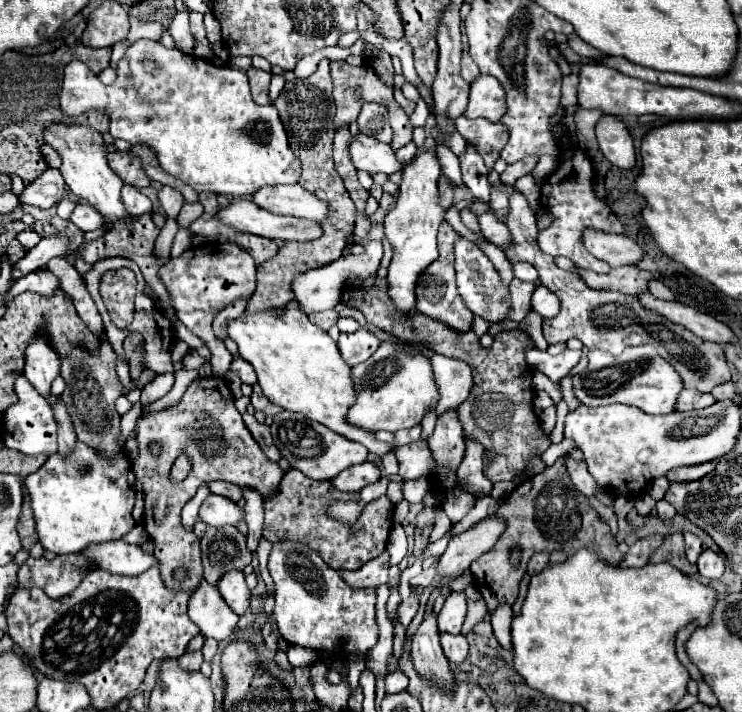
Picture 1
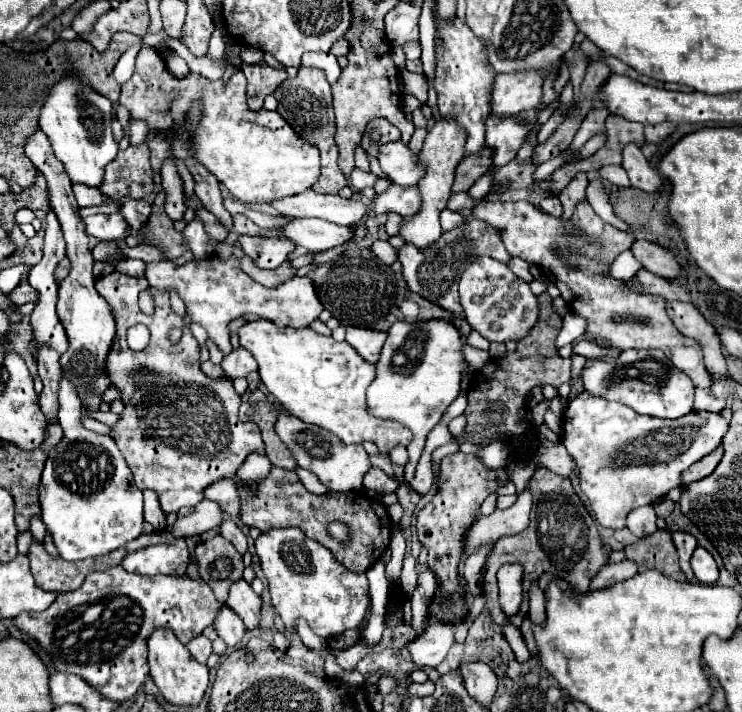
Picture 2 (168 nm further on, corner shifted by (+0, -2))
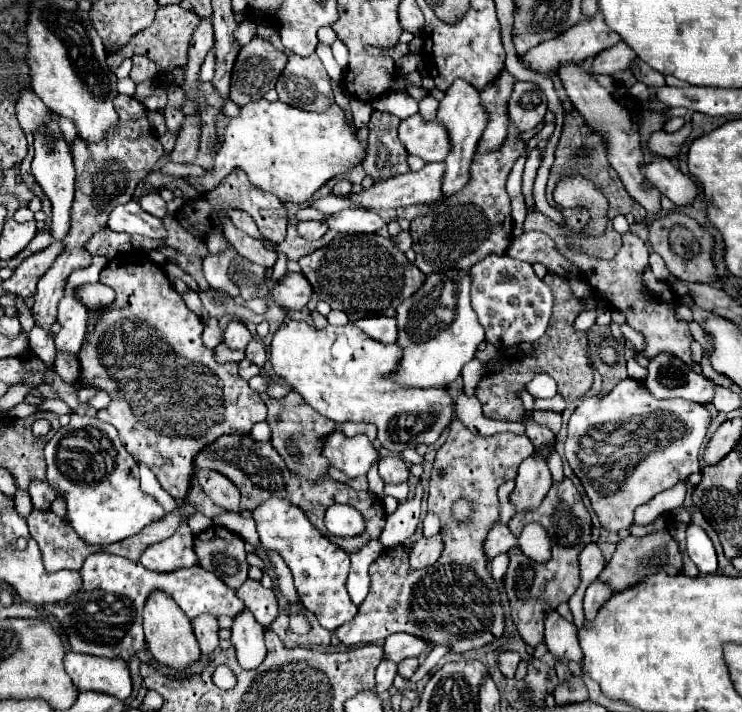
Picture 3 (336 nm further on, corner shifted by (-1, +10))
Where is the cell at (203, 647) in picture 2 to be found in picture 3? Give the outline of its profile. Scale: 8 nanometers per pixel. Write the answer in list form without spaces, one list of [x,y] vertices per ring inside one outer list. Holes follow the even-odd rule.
[[[203,614],[203,616],[197,616],[191,620],[191,626],[193,626],[193,632],[199,640],[199,646],[201,646],[201,652],[203,654],[211,654],[217,646],[219,646],[219,636],[217,636],[217,618],[211,616],[211,614]]]

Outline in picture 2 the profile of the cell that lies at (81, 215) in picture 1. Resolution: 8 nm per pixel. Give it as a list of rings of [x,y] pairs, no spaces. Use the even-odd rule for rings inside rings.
[[[116,212],[116,214],[94,214],[84,218],[86,230],[90,236],[96,236],[98,240],[126,240],[130,234],[130,224],[126,218]]]

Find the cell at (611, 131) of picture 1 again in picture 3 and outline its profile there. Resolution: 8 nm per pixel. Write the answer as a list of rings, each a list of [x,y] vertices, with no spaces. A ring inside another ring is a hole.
[[[653,156],[651,162],[645,162],[641,166],[641,172],[643,176],[647,176],[647,180],[651,180],[651,184],[655,184],[655,188],[663,196],[679,206],[689,204],[697,196],[697,184],[667,158]]]

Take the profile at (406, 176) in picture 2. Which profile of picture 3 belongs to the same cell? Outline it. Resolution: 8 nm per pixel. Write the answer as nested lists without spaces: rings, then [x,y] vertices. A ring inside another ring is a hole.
[[[419,114],[401,120],[399,140],[407,154],[419,156],[425,162],[441,162],[449,154],[445,128],[437,122],[423,122]]]

